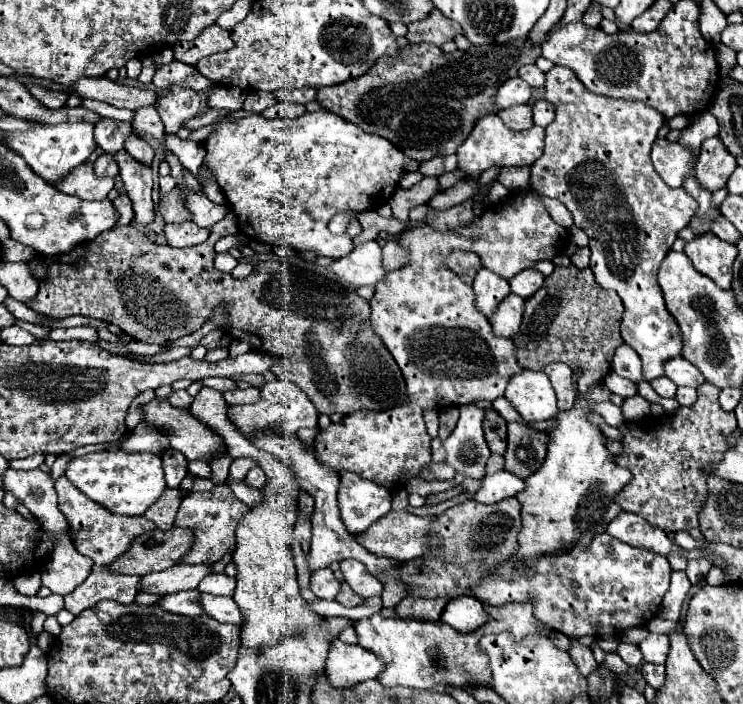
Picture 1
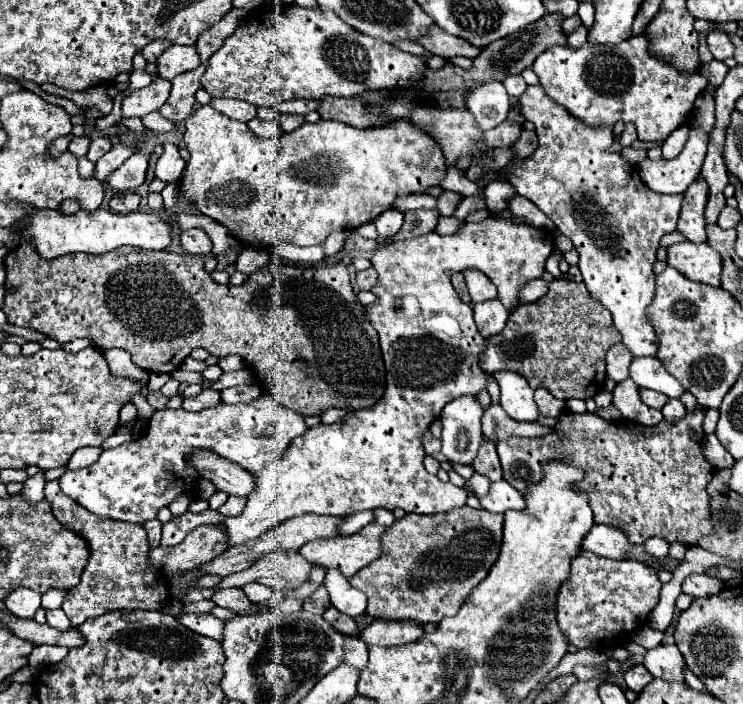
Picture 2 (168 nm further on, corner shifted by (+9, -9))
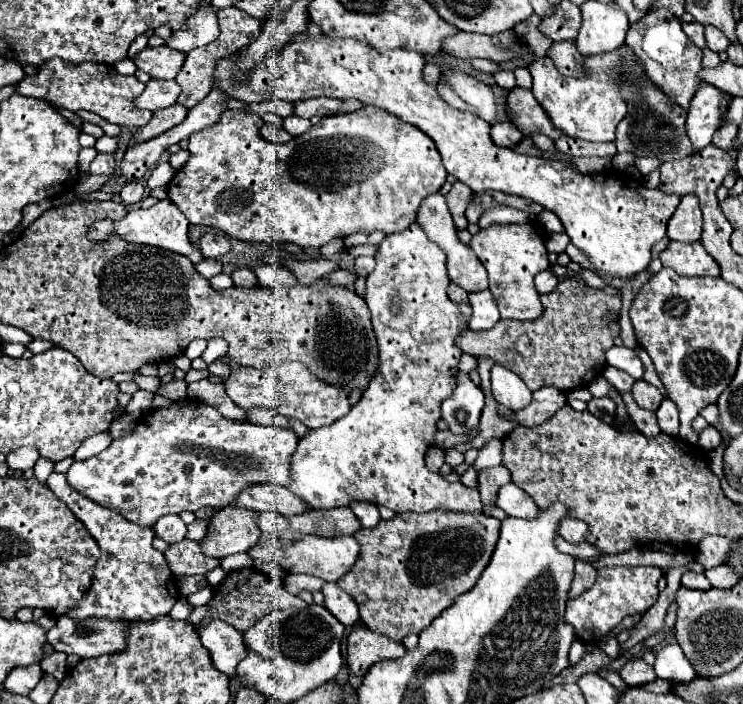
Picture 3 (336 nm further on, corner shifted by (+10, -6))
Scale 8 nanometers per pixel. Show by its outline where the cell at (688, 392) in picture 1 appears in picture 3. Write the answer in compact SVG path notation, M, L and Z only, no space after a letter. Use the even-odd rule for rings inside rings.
M665 398L661 402L661 406L657 410L657 420L659 420L661 432L677 436L677 432L679 432L679 412L677 412L677 406L673 404L673 400Z

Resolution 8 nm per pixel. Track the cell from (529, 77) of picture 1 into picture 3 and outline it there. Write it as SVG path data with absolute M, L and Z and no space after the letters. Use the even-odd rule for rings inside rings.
M499 70L499 72L495 72L495 82L505 90L513 90L515 88L515 74L507 72L507 70Z

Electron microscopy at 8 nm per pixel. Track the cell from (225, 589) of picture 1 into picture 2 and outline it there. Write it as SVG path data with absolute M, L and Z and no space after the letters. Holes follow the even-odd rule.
M206 599L206 601L198 601L198 603L188 603L182 607L182 613L210 613L214 609L214 601Z

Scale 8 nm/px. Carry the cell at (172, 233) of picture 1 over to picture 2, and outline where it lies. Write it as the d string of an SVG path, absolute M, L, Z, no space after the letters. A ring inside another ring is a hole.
M188 229L180 237L182 249L190 255L206 255L212 251L212 241L202 229Z

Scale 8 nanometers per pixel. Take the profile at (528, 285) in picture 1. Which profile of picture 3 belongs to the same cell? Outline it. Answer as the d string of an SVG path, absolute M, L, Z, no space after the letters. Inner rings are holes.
M543 270L543 272L539 272L539 274L535 276L535 290L537 290L539 294L549 294L549 292L555 290L557 282L559 282L559 280L555 278L555 274L553 274L551 270Z

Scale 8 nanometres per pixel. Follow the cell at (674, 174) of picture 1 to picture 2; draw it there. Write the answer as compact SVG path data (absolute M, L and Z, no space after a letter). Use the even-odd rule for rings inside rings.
M690 129L688 141L676 159L640 163L642 181L656 193L684 193L688 185L698 177L706 157L708 135L702 129Z

